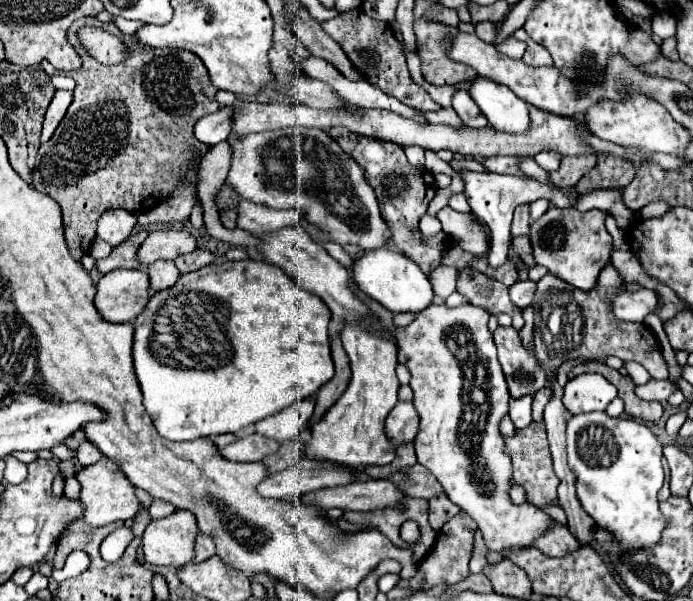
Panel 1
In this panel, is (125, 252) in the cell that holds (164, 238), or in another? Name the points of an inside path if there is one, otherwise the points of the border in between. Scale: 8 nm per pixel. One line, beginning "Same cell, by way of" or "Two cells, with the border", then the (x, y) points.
Two cells, with the border (142, 268), (137, 252), (140, 248), (140, 245), (142, 245), (142, 243), (148, 238), (149, 232)

